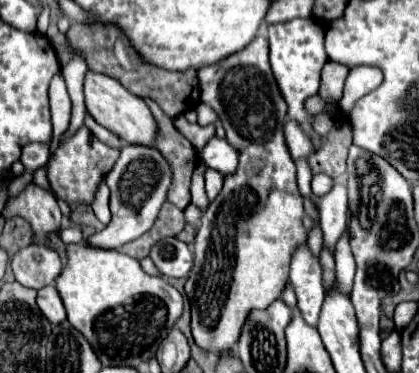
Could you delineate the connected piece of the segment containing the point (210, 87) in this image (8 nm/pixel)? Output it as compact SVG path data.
M257 34L241 52L237 52L237 54L233 54L233 56L221 60L221 64L215 64L215 66L211 66L211 68L201 68L201 72L197 72L197 76L199 76L201 100L203 100L205 104L209 104L209 106L217 112L217 116L219 116L219 120L221 120L221 124L223 124L223 128L225 128L225 132L227 132L227 142L229 142L229 144L237 150L237 154L239 154L239 166L237 166L235 174L225 176L225 186L223 186L223 190L221 190L219 196L209 204L209 208L205 210L205 214L203 214L203 218L201 218L201 224L199 224L199 230L197 230L197 236L195 236L195 250L193 250L195 260L193 260L193 268L191 268L191 272L189 272L189 278L187 278L187 282L185 282L185 292L187 292L189 302L191 302L191 328L193 328L193 338L195 338L195 342L197 342L203 350L207 350L207 352L217 352L217 354L219 354L219 352L223 352L223 350L229 350L229 348L237 342L237 336L239 336L239 332L241 332L241 324L245 322L245 316L247 316L253 308L267 308L275 298L281 296L281 292L283 292L283 288L285 288L285 282L289 280L289 262L291 262L291 254L293 254L293 250L297 248L297 244L305 242L307 230L303 230L303 226L301 226L301 218L305 216L305 212L303 212L303 196L299 194L299 188L297 188L297 166L295 166L293 158L289 156L289 148L287 148L285 132L283 132L285 122L287 122L287 102L285 102L285 98L283 98L283 94L281 94L281 90L279 90L279 86L277 86L277 82L275 82L275 76L273 76L273 72L271 72L267 38L265 38L263 34Z

